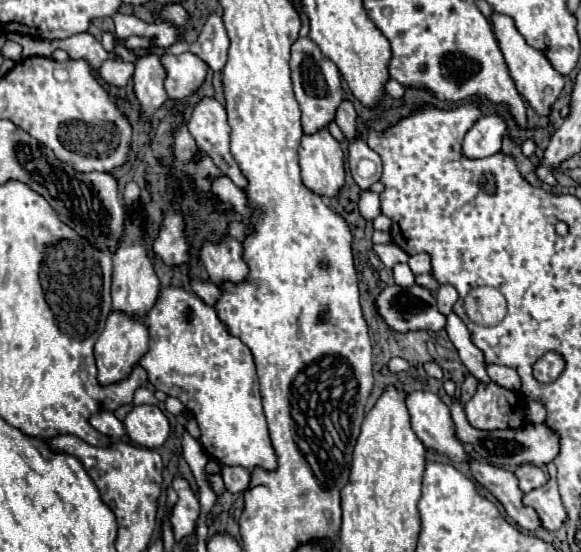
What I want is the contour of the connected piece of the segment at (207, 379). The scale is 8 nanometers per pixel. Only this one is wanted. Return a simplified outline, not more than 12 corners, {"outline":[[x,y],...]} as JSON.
{"outline":[[163,288],[139,364],[221,466],[277,470],[253,356]]}

